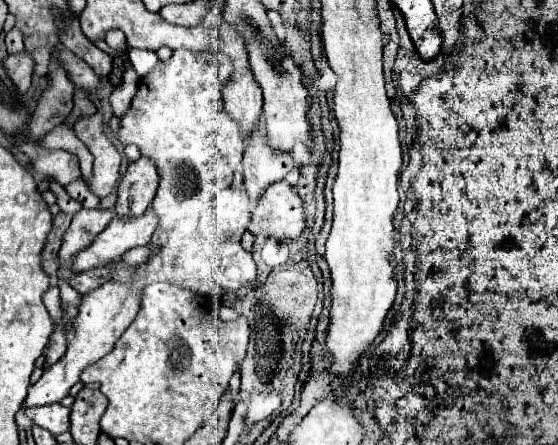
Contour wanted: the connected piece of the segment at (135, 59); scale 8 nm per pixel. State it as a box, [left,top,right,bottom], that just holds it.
[129,48,158,76]

